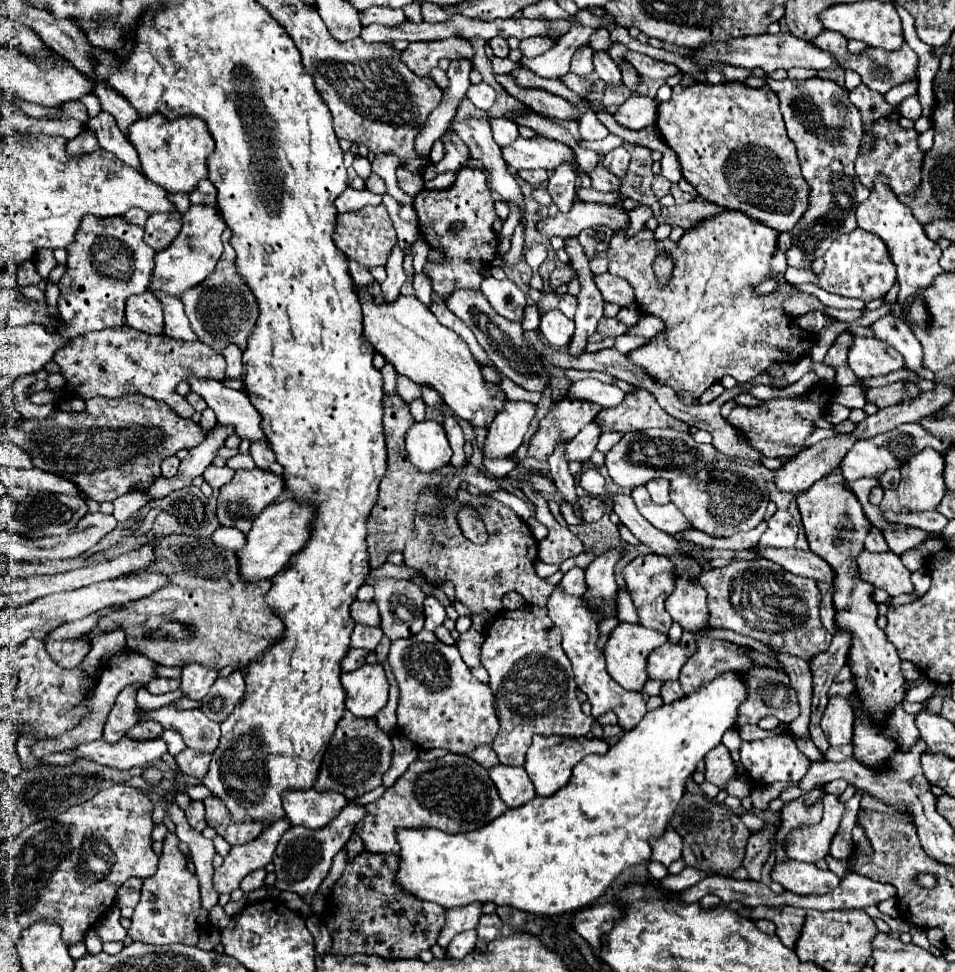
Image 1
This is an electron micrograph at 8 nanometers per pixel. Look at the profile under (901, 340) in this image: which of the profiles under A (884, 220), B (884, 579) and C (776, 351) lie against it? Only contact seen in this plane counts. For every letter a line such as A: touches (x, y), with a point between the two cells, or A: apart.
A: touches (904, 319)
B: apart
C: apart

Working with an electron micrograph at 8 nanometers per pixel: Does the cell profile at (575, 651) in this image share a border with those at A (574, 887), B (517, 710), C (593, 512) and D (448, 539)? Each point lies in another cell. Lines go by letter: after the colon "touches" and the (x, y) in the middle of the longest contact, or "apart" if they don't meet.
A: touches (636, 724)
B: touches (562, 646)
C: apart
D: touches (549, 595)

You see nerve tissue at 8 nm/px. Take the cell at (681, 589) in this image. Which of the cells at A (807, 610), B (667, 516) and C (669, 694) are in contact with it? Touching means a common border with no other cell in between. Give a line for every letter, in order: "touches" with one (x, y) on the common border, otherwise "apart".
A: touches (706, 601)
B: apart
C: apart

